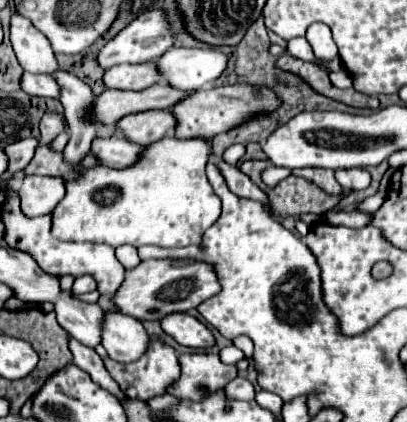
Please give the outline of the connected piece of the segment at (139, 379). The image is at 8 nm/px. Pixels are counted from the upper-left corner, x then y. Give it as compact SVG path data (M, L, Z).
M149 339L149 347L147 351L143 353L143 357L139 357L137 361L131 361L131 363L119 363L111 357L105 357L103 359L103 365L105 369L109 371L109 375L115 379L115 383L121 387L121 391L133 399L141 399L141 401L147 401L155 395L161 395L165 393L165 389L177 381L181 369L179 369L179 361L177 361L177 353L173 347L169 347L167 343L163 343L161 339Z

